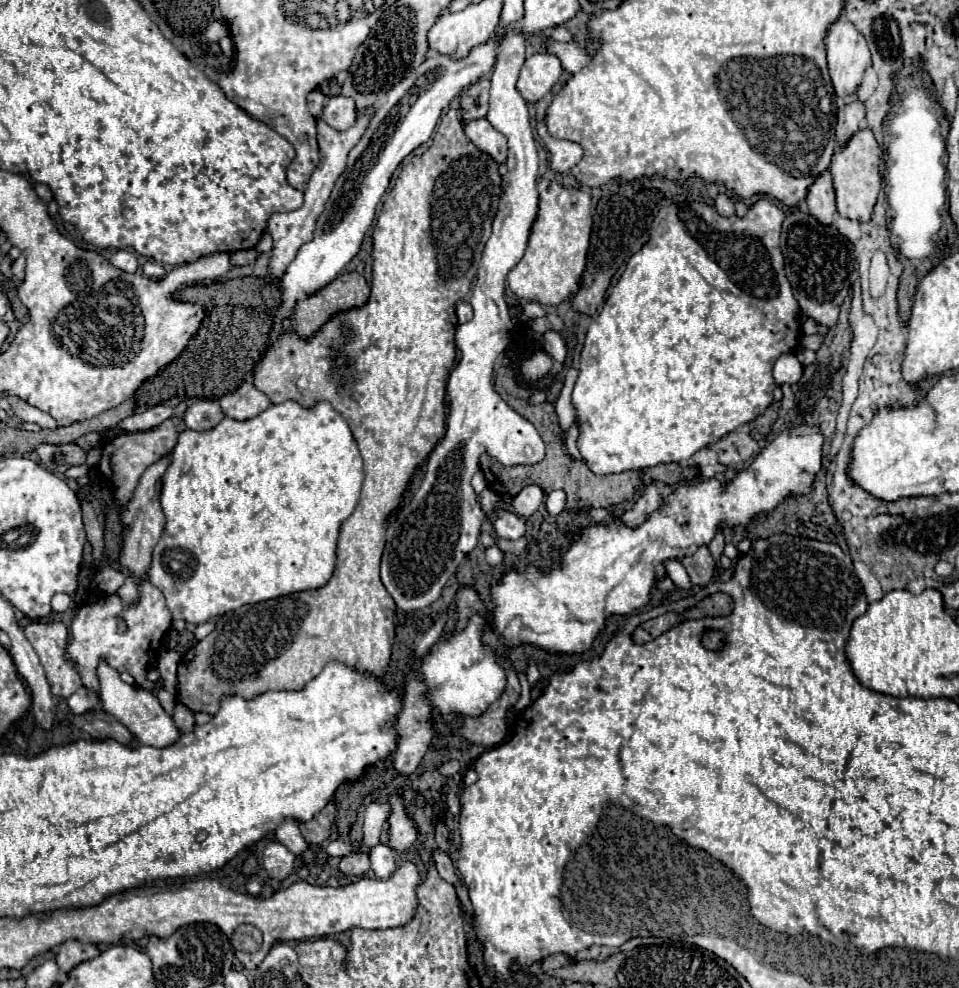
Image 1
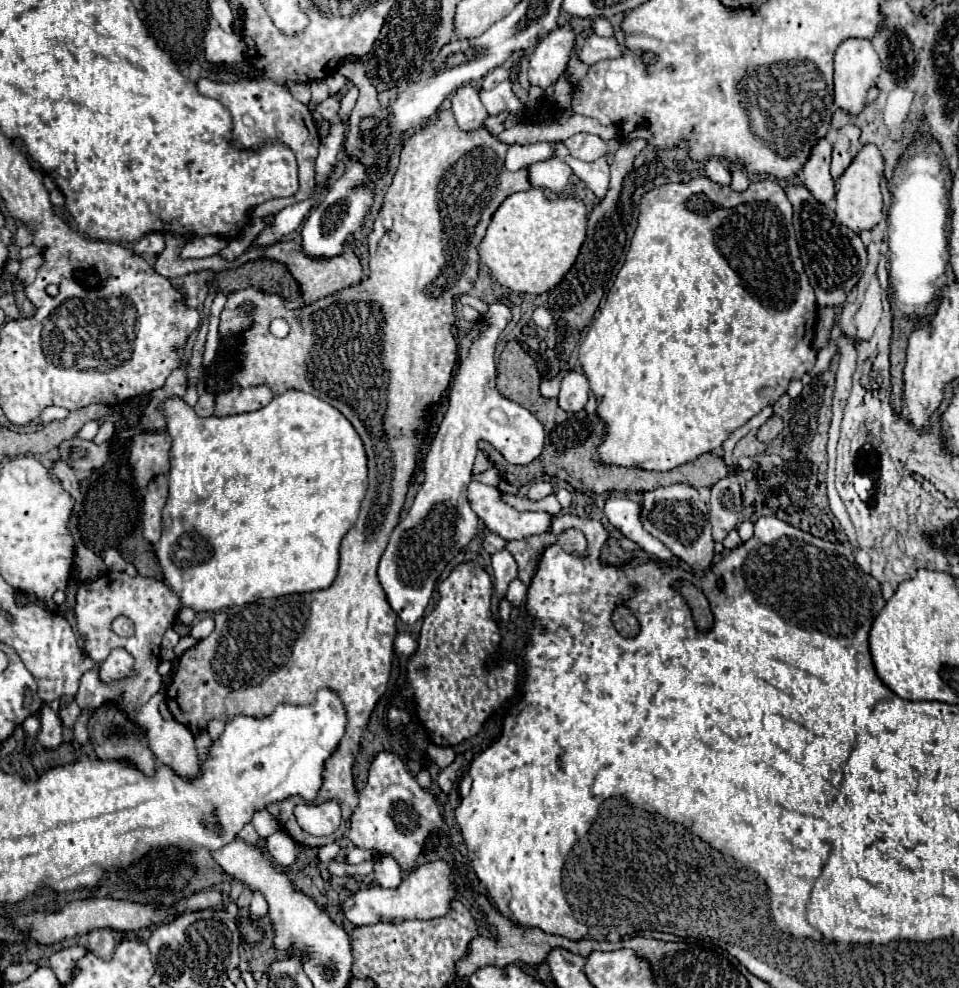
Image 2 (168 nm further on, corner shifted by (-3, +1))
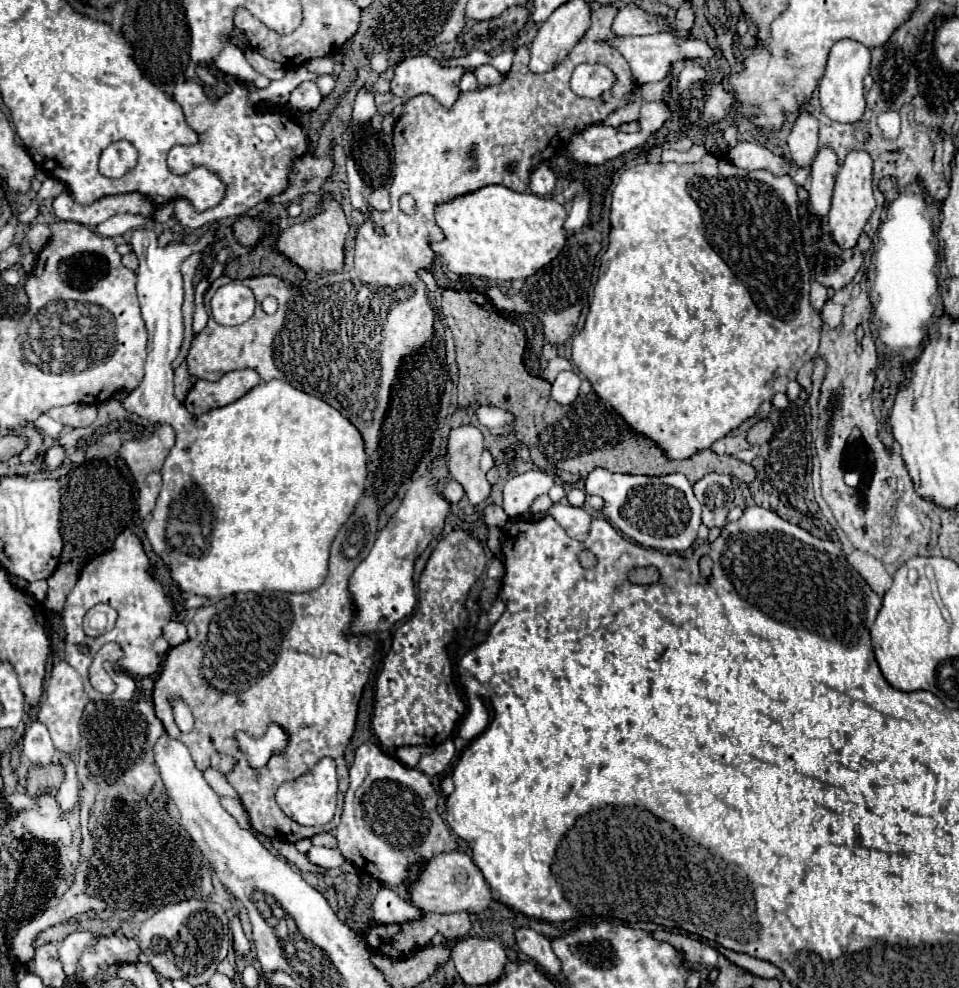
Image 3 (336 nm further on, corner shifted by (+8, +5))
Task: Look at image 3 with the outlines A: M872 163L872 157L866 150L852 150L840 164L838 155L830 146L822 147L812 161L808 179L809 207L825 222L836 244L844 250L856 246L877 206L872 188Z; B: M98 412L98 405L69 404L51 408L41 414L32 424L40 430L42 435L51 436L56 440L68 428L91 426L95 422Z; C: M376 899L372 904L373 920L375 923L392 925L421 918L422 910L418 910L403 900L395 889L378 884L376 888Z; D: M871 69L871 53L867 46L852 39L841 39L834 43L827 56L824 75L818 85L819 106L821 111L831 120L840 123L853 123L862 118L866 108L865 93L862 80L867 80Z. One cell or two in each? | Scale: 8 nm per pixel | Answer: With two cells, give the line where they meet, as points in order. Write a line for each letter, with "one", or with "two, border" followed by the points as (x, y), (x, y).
A: two, border (840, 164), (836, 172), (825, 222)
B: two, border (44, 413), (59, 421), (66, 428)
C: one
D: one

